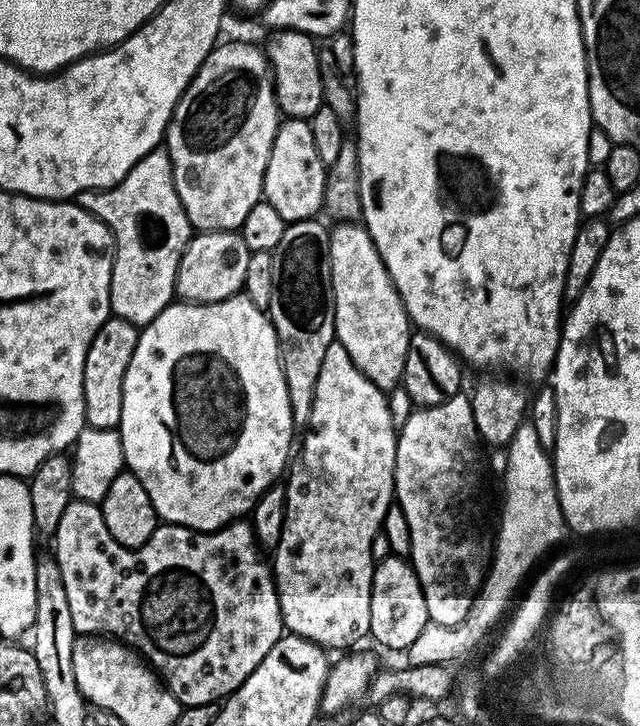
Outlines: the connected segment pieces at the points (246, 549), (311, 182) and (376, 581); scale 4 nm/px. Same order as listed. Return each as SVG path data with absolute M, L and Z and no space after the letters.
M72 499L70 506L62 514L58 521L58 530L54 537L56 549L54 555L58 562L58 570L62 570L62 583L66 586L66 598L70 602L70 618L74 621L74 630L77 634L95 636L103 634L108 638L115 638L135 650L158 673L164 687L169 688L174 698L181 704L193 708L203 704L216 704L232 695L250 674L270 654L272 647L278 643L286 629L282 622L280 603L276 594L276 578L272 575L272 569L267 559L263 560L262 549L256 542L256 536L252 532L251 523L241 518L231 524L217 528L215 532L197 532L195 528L187 528L181 524L161 523L154 530L154 534L140 548L127 548L122 546L106 530L106 518L102 514L100 504L91 504L85 500Z
M281 119L274 134L274 146L270 146L270 162L266 162L263 199L285 222L293 220L311 220L324 207L324 191L328 173L318 150L314 146L314 137L306 120Z
M395 554L379 561L372 570L370 594L370 636L384 648L403 653L422 634L422 626L430 623L426 610L426 598L416 577L416 571L407 559Z

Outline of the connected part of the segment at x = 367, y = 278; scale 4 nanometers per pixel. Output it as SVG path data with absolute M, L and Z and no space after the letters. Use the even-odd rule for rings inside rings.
M363 223L336 224L329 231L335 343L346 346L354 366L386 394L401 387L414 325Z

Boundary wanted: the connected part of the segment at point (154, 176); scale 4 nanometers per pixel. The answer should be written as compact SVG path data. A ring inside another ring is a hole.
M161 146L146 154L113 188L81 192L78 203L87 212L93 212L112 232L111 315L137 326L154 322L165 306L173 303L178 266L194 235L174 186L167 147Z

